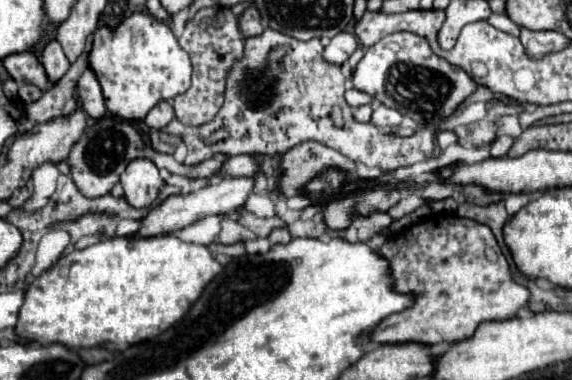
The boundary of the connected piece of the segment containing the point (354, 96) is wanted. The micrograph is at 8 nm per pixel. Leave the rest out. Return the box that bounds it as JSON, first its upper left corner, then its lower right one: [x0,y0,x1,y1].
[345,88,373,108]

